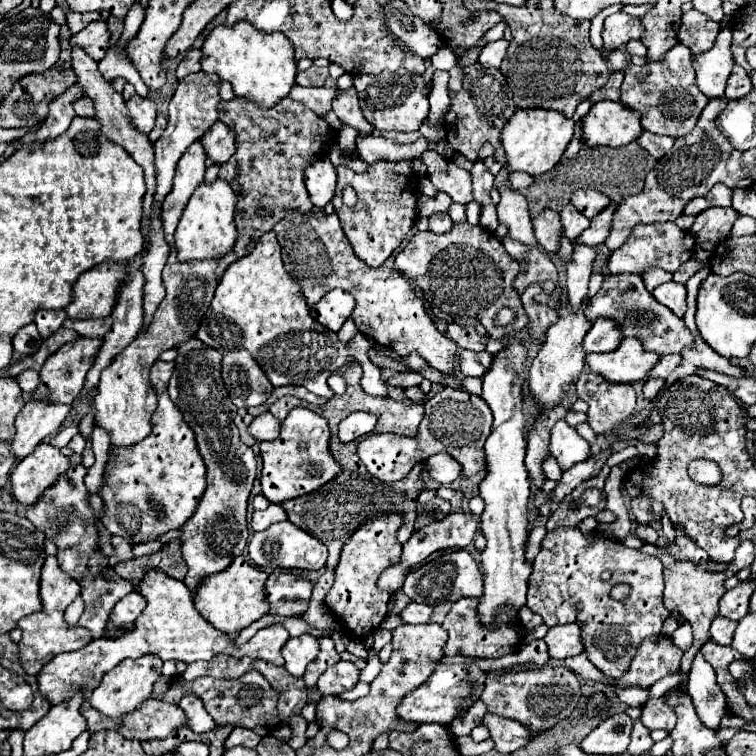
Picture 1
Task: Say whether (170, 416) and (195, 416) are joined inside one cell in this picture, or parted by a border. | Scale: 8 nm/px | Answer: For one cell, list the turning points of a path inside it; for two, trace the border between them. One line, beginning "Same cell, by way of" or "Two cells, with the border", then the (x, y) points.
Two cells, with the border (171, 377), (168, 384), (168, 394), (171, 401), (175, 403), (183, 414), (187, 425), (194, 431), (196, 446), (198, 446), (201, 456)

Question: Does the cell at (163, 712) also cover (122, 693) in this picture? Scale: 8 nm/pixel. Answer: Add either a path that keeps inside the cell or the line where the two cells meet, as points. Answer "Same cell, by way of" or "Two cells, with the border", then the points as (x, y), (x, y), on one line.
Two cells, with the border (87, 699), (97, 711), (100, 711), (100, 714), (106, 715), (111, 719), (122, 719), (125, 715), (135, 712), (143, 703), (152, 698)

